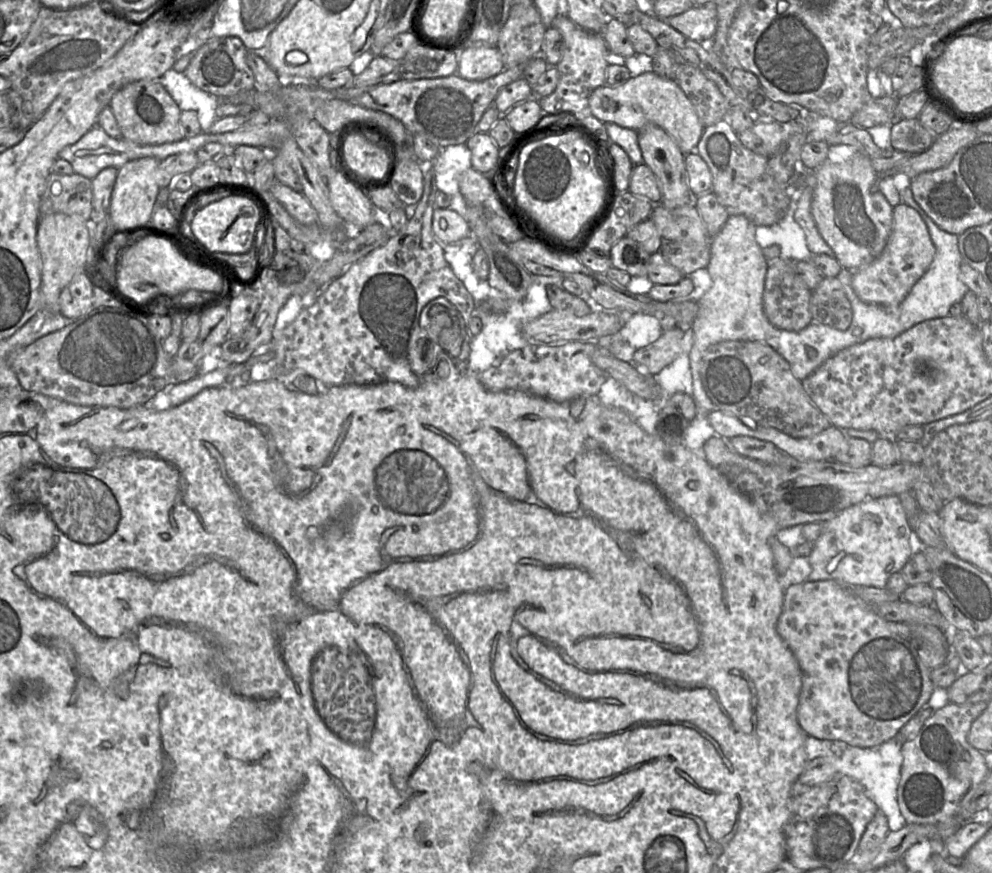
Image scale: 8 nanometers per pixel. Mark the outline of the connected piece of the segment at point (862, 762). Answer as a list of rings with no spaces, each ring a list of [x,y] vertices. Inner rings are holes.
[[[807,736],[805,749],[808,760],[818,757],[830,757],[839,775],[857,780],[864,788],[865,795],[878,807],[888,820],[889,831],[895,832],[906,825],[897,802],[897,788],[901,777],[903,757],[902,744],[889,740],[876,747],[859,748],[839,740],[818,739]]]

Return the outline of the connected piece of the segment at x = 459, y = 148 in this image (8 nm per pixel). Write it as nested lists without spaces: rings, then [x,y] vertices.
[[[466,144],[440,148],[433,160],[435,182],[438,191],[451,196],[449,209],[467,220],[468,204],[459,190],[462,174],[472,167],[471,151]]]

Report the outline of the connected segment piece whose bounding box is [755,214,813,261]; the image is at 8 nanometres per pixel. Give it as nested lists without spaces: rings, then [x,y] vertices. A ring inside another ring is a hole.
[[[786,214],[771,226],[757,226],[755,240],[761,249],[771,245],[780,247],[780,257],[791,260],[810,261],[812,253],[807,248],[803,229],[792,214]]]

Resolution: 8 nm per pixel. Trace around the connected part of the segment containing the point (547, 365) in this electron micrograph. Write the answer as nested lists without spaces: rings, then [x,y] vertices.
[[[551,342],[527,344],[509,352],[502,360],[478,374],[483,387],[491,392],[523,391],[555,402],[564,402],[577,396],[595,396],[607,376],[592,362],[595,342]]]

